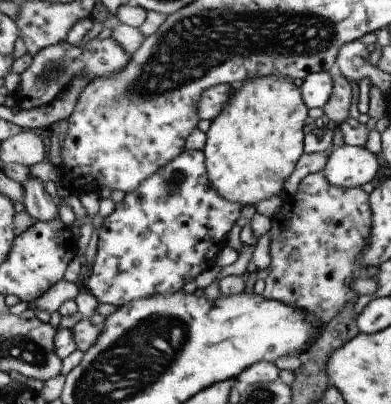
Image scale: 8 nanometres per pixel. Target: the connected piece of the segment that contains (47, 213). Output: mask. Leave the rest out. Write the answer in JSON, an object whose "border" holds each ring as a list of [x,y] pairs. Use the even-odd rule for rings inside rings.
{"border":[[[29,176],[24,183],[25,209],[33,215],[37,221],[49,221],[59,215],[59,203],[56,197],[51,197],[45,189],[43,182]]]}

